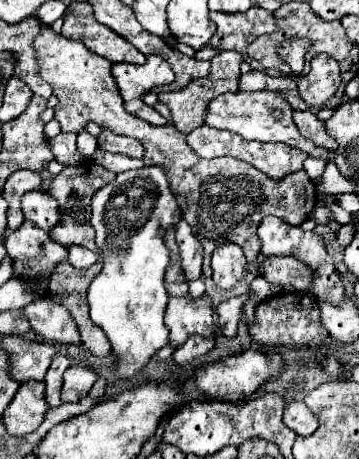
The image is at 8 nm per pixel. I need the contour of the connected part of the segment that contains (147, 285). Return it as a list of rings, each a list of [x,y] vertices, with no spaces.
[[[145,166],[117,174],[117,178],[97,190],[91,202],[91,226],[97,232],[97,246],[103,256],[103,270],[89,286],[91,320],[103,328],[111,342],[113,370],[119,380],[133,378],[157,350],[169,344],[163,324],[169,294],[163,274],[169,264],[169,248],[163,234],[181,218],[177,200],[169,190],[163,168]]]

